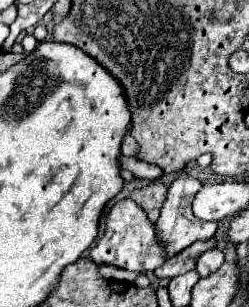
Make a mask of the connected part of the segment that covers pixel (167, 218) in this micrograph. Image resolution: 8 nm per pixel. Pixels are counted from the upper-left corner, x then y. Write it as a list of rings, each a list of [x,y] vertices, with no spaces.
[[[177,176],[171,186],[169,186],[169,192],[167,192],[167,198],[165,198],[165,204],[161,208],[161,216],[155,224],[155,232],[157,232],[157,242],[165,248],[165,256],[167,258],[173,258],[177,256],[181,250],[185,250],[187,246],[191,246],[193,242],[199,242],[199,240],[209,240],[215,230],[217,230],[217,222],[203,222],[199,218],[193,216],[191,212],[191,200],[195,196],[195,192],[199,192],[203,184],[195,178],[189,178],[189,176]]]

